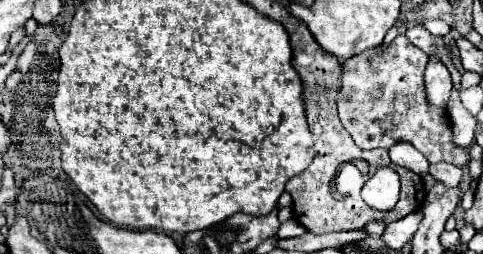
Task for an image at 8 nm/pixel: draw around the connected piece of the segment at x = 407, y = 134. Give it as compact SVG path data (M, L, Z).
M396 36L396 40L388 48L378 46L358 56L352 56L342 64L344 76L342 76L342 90L338 92L338 116L348 134L354 138L356 146L362 150L390 148L392 144L406 140L416 150L420 150L430 162L452 162L456 166L464 166L466 150L456 148L452 144L452 122L448 110L430 106L426 100L424 80L422 80L426 64L428 64L428 54L416 48L412 42L408 42L406 36Z

